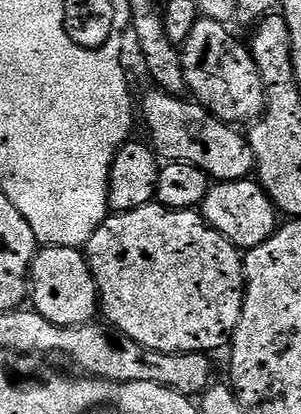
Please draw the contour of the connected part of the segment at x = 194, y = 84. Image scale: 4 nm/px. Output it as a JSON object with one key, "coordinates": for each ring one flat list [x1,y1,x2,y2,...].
{"coordinates":[[203,17,194,25,182,48,184,86,195,102,223,123,248,125,264,114,264,82,251,50,227,30,218,20]]}

